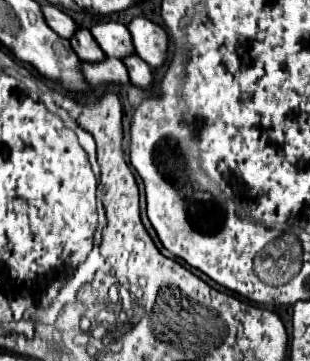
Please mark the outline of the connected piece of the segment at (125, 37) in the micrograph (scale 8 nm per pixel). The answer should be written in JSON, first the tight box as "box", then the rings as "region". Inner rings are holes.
{"box":[91,22,137,60],"region":[[[119,22],[95,24],[91,28],[91,34],[97,40],[97,44],[101,46],[101,50],[111,58],[125,60],[127,56],[137,54],[133,48],[133,42],[131,42],[131,34],[125,24],[119,24]]]}

